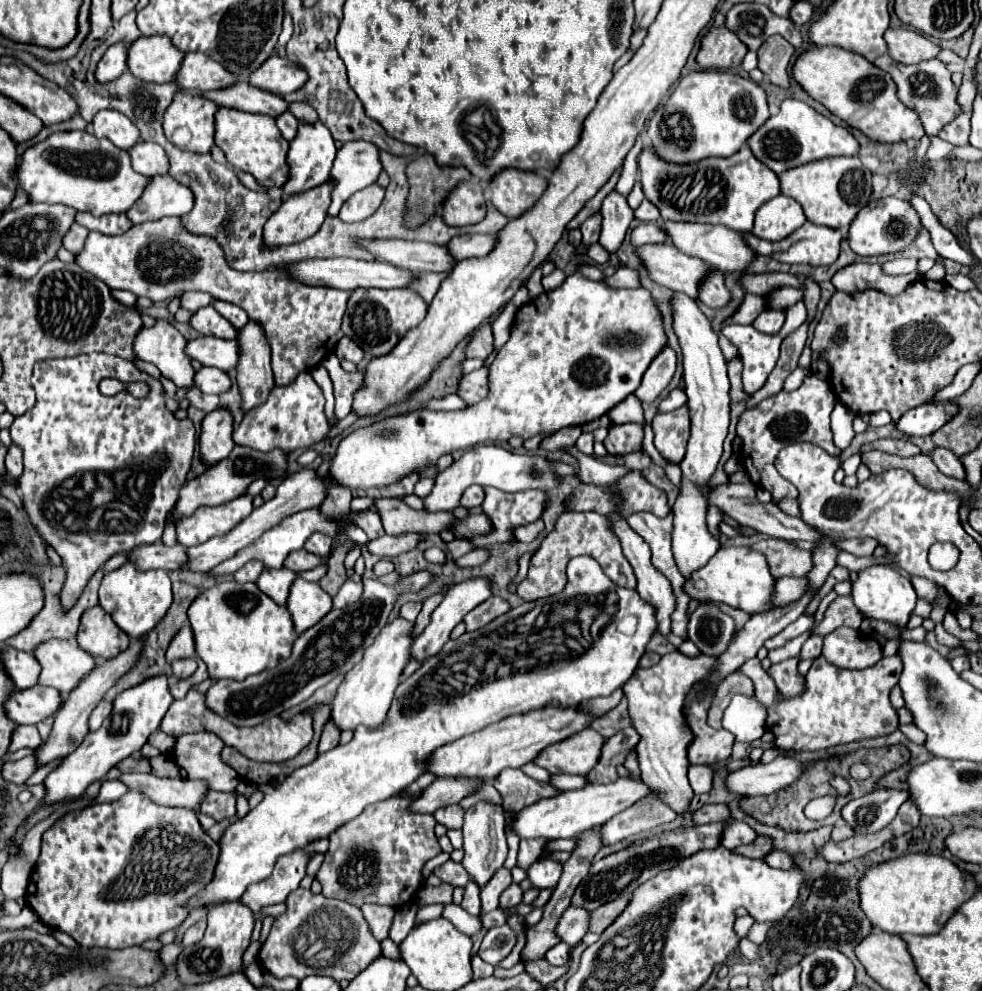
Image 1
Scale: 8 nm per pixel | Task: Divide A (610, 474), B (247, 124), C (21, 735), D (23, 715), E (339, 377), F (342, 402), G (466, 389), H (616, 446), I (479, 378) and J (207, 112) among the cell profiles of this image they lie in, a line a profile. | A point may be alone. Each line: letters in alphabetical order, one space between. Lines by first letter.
A
B
C
D
E F
G I
H
J

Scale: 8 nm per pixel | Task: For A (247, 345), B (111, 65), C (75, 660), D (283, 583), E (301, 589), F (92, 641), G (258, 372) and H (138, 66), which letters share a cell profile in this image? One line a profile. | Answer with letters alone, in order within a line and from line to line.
A G
B
C
D
E
F
H

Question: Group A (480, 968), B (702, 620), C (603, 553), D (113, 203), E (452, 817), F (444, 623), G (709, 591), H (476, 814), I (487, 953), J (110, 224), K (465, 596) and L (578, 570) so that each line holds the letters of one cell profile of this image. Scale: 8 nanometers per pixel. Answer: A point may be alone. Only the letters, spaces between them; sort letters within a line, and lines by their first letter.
A
B
C
D
E
F K
G
H
I
J
L

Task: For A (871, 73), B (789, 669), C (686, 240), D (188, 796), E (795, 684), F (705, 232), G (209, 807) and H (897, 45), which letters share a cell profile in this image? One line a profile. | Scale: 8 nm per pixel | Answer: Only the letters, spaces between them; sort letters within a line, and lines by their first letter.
A
B E
C F
D
G
H

